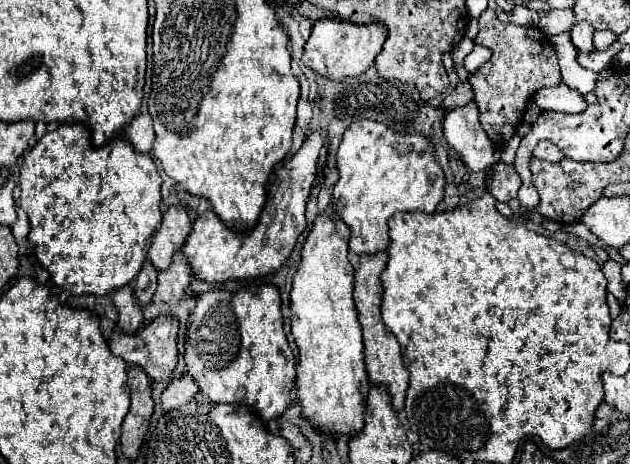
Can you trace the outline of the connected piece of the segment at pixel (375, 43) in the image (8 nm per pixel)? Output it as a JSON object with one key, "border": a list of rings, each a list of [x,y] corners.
{"border":[[[318,19],[312,27],[310,39],[306,41],[302,61],[316,73],[338,81],[344,77],[362,75],[374,63],[384,41],[386,41],[386,27],[380,23],[358,25],[358,23],[344,23],[338,19]]]}

